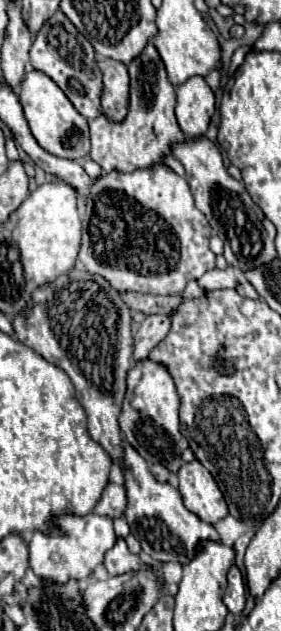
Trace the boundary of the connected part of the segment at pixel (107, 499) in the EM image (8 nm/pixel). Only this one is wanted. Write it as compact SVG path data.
M109 481L107 487L101 493L101 499L97 501L97 505L93 507L93 513L97 515L107 515L107 517L123 517L123 511L127 507L127 495L125 495L125 487Z

